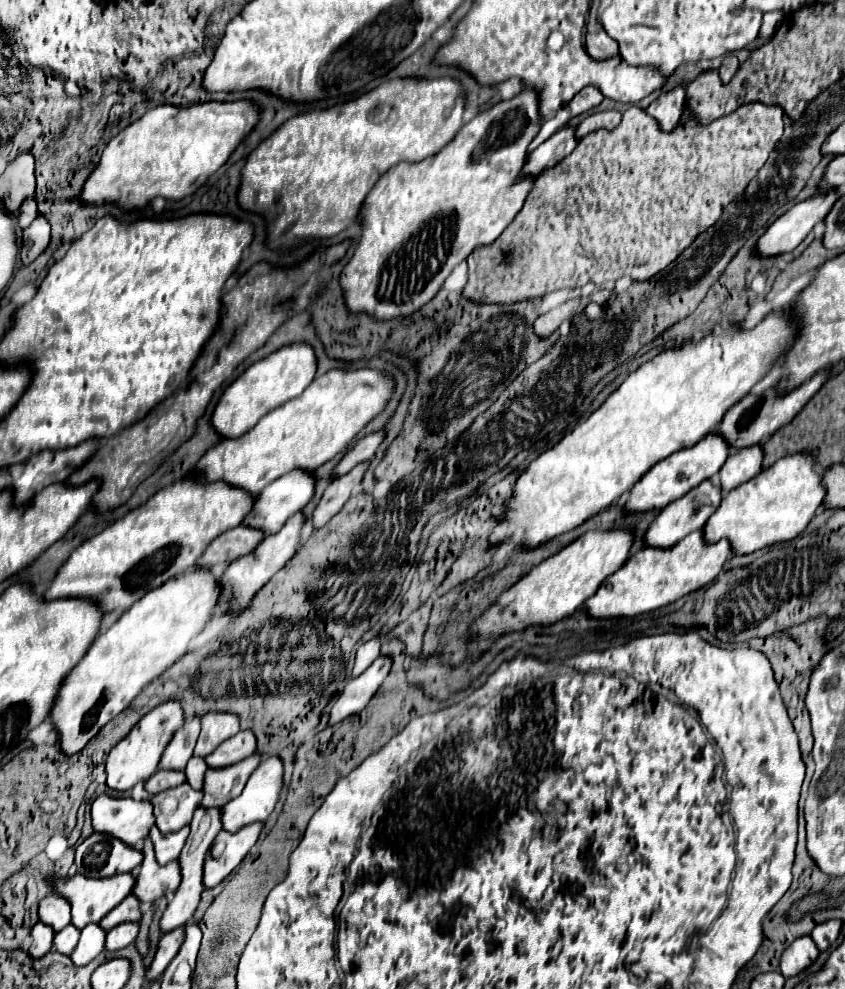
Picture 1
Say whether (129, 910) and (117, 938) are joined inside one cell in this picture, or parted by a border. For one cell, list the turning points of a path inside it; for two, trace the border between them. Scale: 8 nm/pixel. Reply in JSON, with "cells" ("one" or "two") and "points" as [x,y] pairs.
{"cells":"two","points":[[106,933],[109,932],[109,930],[115,928],[115,926],[122,924],[123,922],[139,923]]}

